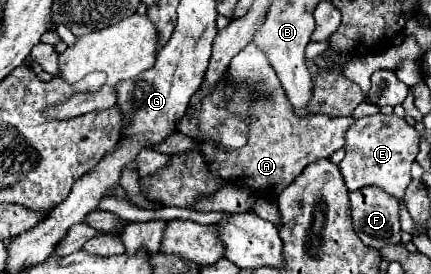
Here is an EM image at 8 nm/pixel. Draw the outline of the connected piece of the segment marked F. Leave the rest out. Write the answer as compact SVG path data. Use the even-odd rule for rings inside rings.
M365 188L349 192L349 202L353 228L363 244L379 250L387 244L401 242L399 202L393 196L387 196L375 188Z

